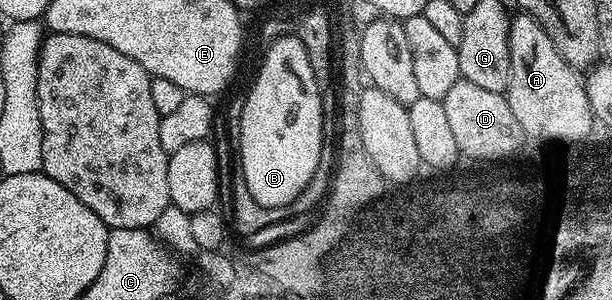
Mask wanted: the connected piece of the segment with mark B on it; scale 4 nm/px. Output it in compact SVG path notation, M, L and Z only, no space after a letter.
M297 35L280 36L268 48L262 69L242 104L242 117L238 120L238 152L242 155L240 169L250 193L260 206L274 208L293 205L293 200L301 197L317 168L322 147L322 124L316 120L316 107L322 103L322 95L304 42Z

